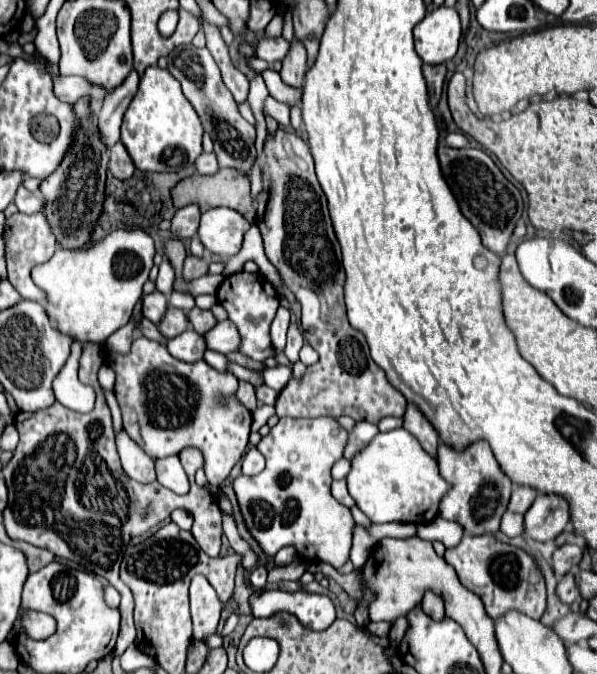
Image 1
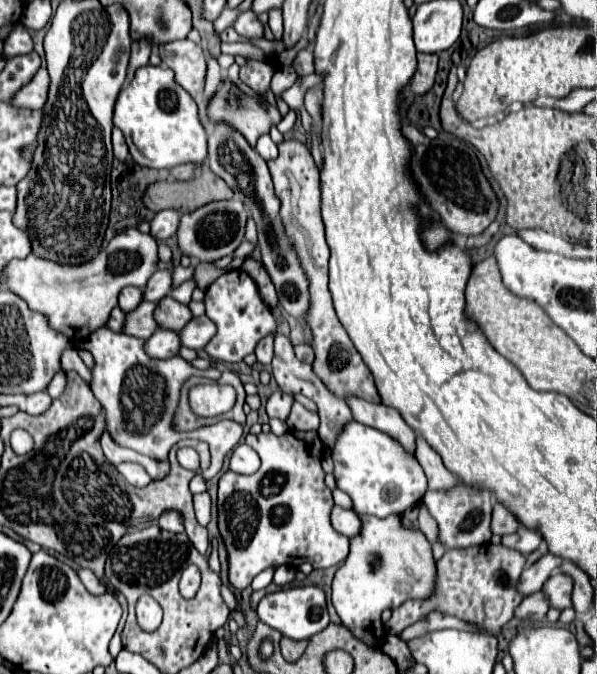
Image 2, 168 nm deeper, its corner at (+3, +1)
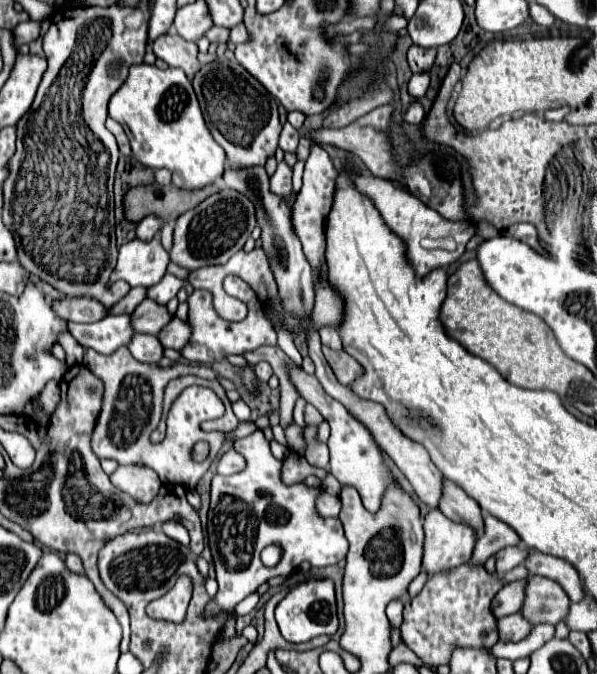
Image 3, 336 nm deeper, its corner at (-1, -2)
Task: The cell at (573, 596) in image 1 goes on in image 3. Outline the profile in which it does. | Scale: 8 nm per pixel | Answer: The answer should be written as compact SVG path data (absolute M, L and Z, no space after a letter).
M515 612L515 614L499 618L499 628L501 628L501 640L519 642L527 638L535 626L529 624L529 620L521 612Z

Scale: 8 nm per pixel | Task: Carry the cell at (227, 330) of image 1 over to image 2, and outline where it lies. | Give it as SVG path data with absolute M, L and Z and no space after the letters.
M201 315L201 317L193 317L189 319L189 323L185 325L185 329L179 331L179 337L181 337L181 345L183 347L189 347L189 349L203 349L209 339L215 335L215 325L213 321L209 321L209 317Z

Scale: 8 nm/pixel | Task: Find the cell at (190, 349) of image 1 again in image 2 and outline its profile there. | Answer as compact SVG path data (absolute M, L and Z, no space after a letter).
M157 329L147 341L145 341L145 353L153 359L169 359L179 353L181 341L175 331L169 329Z

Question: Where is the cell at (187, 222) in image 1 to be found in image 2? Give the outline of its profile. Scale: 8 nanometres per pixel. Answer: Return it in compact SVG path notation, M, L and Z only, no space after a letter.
M173 209L155 213L155 217L151 219L151 235L161 241L173 237L179 227L179 217L181 217L181 213L175 213Z

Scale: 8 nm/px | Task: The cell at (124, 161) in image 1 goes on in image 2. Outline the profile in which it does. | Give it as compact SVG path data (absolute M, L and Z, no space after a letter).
M113 127L113 153L115 153L115 157L117 159L127 159L127 155L129 155L129 151L127 151L127 145L125 145L125 139L123 139L123 133L117 129L117 127Z

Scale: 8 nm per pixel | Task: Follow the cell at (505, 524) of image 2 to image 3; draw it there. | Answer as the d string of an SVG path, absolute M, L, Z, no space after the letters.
M485 516L485 532L483 536L477 540L477 548L473 550L473 556L471 556L471 562L477 562L477 564L485 564L485 560L499 552L501 548L507 548L507 546L515 546L519 544L521 538L519 534L507 526L505 522L501 522L499 518L495 516Z

